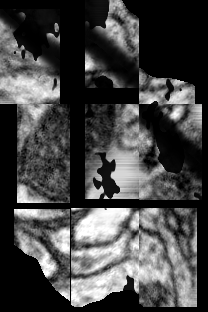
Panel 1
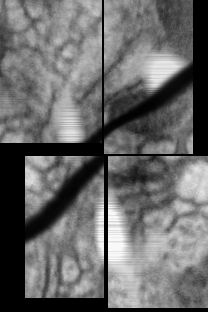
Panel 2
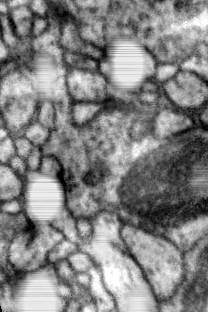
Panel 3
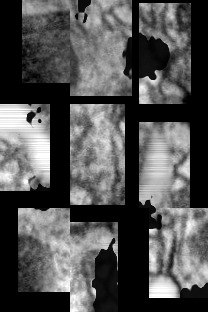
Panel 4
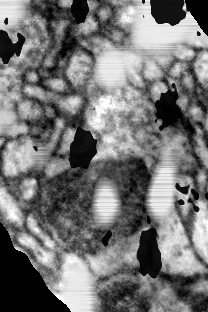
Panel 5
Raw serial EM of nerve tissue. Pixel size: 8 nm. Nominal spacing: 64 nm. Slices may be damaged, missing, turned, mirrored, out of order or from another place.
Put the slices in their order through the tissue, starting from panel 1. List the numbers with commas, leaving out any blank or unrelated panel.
1, 2, 3, 5, 4

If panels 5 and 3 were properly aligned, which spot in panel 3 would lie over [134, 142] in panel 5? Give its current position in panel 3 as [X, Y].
[108, 172]

